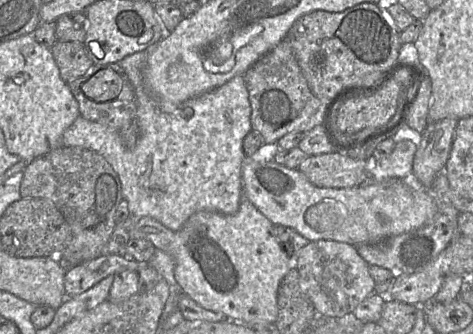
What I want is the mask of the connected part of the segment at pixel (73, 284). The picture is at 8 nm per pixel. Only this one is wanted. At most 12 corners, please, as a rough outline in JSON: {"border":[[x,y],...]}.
{"border":[[121,254],[100,255],[69,267],[66,301],[107,276],[137,272],[149,262]]}

